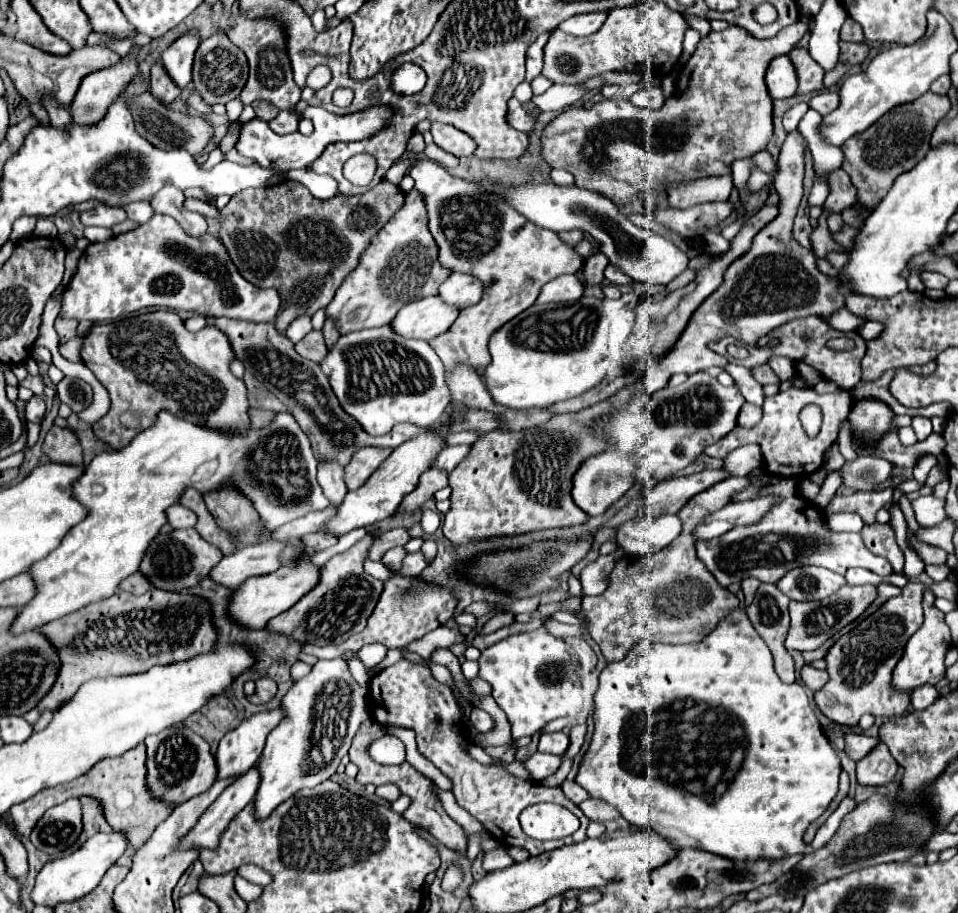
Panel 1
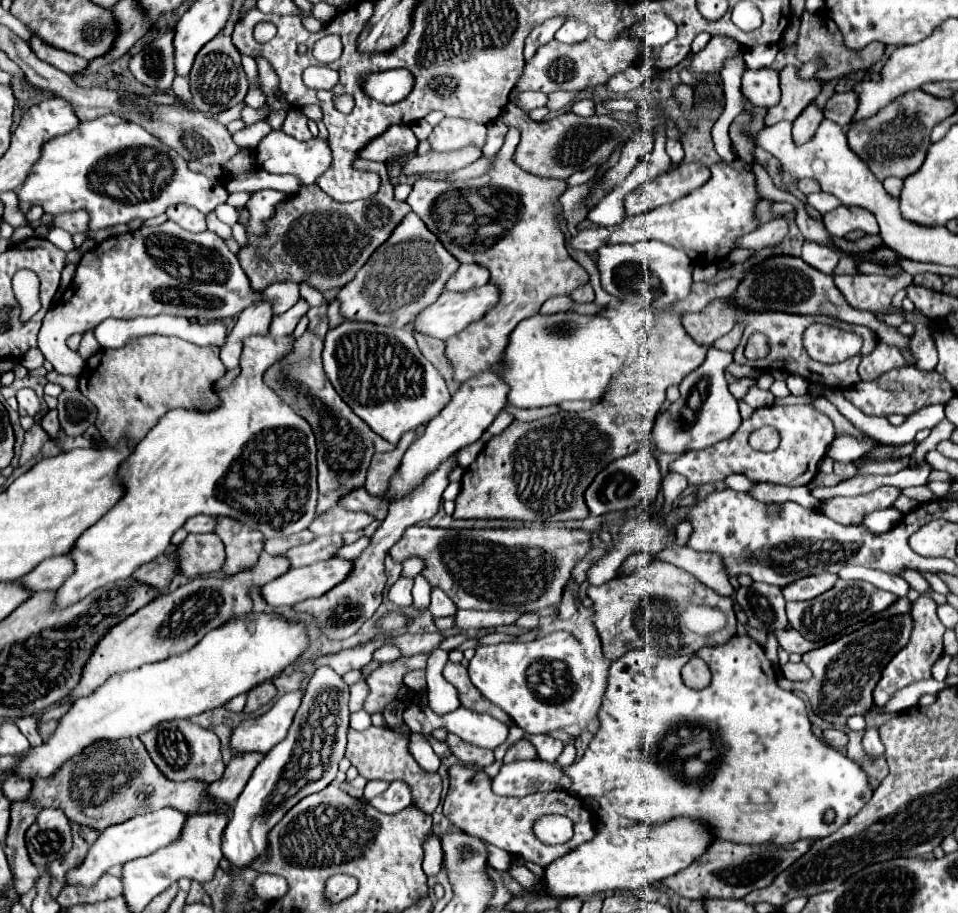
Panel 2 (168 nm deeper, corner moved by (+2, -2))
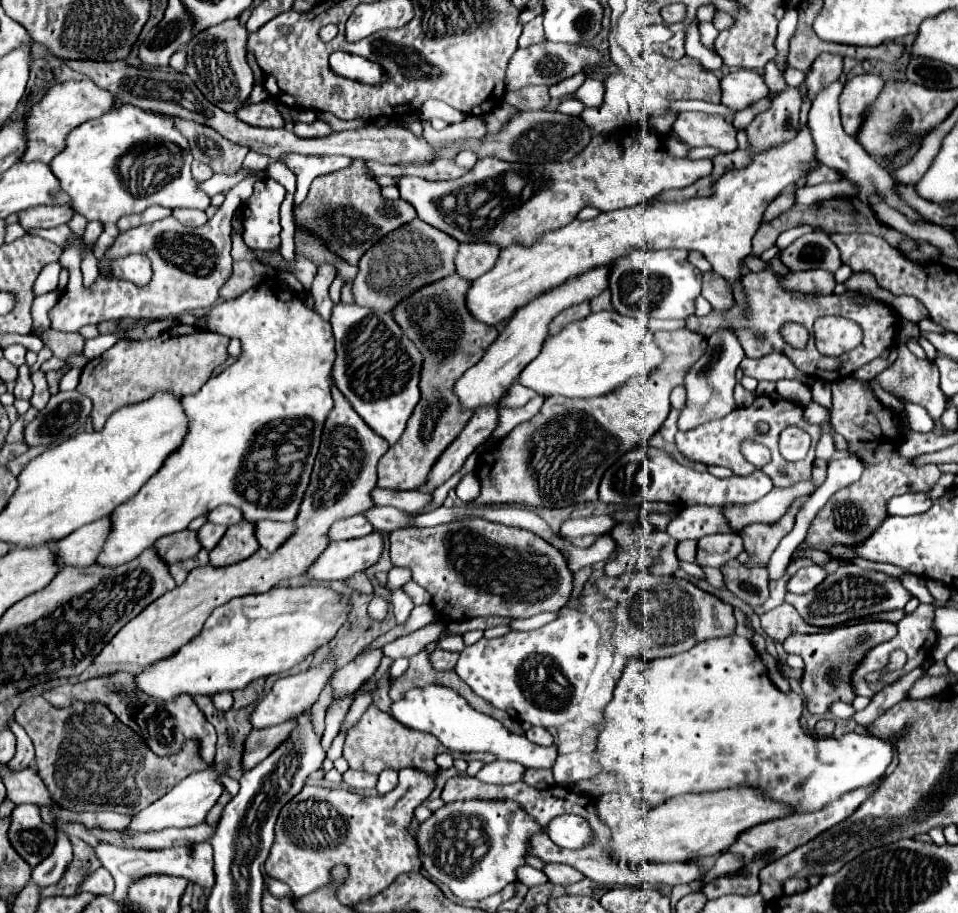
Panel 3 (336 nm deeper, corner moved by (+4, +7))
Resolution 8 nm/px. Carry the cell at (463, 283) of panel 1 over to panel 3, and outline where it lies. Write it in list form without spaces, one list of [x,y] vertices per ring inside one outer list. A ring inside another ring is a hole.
[[[461,244],[459,254],[455,258],[457,274],[465,280],[475,280],[475,278],[483,276],[487,270],[491,270],[497,256],[499,256],[497,246]]]

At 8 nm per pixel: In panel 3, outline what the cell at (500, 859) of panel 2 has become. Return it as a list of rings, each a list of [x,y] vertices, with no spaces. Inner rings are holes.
[[[523,864],[517,868],[517,880],[523,882],[525,886],[535,886],[535,884],[545,884],[547,876],[541,870],[535,870],[535,868]]]

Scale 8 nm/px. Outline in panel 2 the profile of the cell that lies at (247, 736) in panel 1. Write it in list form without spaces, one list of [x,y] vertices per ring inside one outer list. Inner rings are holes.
[[[301,689],[289,691],[279,697],[267,713],[263,713],[261,717],[245,719],[239,727],[235,727],[231,735],[233,753],[267,753],[271,747],[283,741],[301,705],[301,695]]]

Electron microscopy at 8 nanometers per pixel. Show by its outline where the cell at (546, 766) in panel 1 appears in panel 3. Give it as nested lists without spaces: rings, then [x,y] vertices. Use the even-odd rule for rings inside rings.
[[[495,760],[491,764],[485,764],[475,778],[479,778],[485,784],[515,784],[521,782],[525,776],[525,766],[511,760]]]

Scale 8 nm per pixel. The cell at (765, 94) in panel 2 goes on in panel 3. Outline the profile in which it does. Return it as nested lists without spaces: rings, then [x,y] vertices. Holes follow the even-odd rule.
[[[747,68],[727,74],[721,80],[721,90],[723,90],[721,102],[733,110],[743,110],[745,106],[769,94],[765,76],[757,70],[747,70]]]

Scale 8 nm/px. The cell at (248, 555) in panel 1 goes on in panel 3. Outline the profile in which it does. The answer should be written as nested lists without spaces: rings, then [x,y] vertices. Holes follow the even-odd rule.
[[[355,514],[351,518],[333,522],[327,532],[327,538],[329,538],[329,542],[331,540],[353,540],[353,538],[363,538],[371,532],[373,532],[373,526],[361,514]]]

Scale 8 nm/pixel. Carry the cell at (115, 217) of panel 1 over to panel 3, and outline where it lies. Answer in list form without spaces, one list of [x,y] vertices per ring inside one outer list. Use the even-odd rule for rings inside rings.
[[[35,206],[19,212],[19,222],[25,230],[31,228],[53,228],[69,222],[73,216],[69,206]]]

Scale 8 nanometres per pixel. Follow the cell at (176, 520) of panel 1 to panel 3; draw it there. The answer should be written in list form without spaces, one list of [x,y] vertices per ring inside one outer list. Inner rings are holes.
[[[219,506],[219,508],[211,510],[211,512],[207,512],[207,522],[213,522],[213,524],[231,526],[231,524],[241,522],[241,520],[243,520],[243,516],[233,506]]]

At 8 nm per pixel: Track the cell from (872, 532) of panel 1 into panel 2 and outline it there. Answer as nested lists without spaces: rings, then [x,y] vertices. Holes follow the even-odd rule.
[[[905,571],[905,573],[901,573],[901,577],[903,577],[915,591],[919,591],[921,595],[931,589],[931,587],[929,587],[929,581],[927,581],[921,573],[917,573],[917,571]]]

